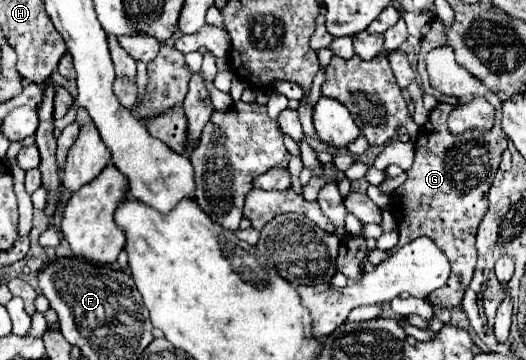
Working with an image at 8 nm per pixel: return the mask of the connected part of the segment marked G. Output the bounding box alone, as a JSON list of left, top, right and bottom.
[389,91,507,309]

